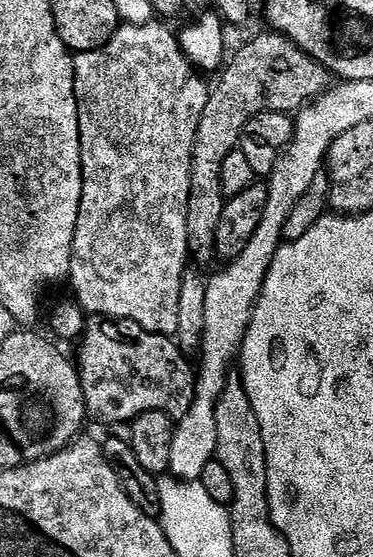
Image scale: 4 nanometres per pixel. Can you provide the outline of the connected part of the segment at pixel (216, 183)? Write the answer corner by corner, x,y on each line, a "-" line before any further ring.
267,30
264,36
255,36
235,57
226,61
225,67
218,73
217,78
219,81
213,84
213,87
207,93
207,101
205,102
205,114
201,114
201,122
197,126
197,134
195,135
195,141
193,142
193,154
191,155
191,177
189,178
189,206
187,207
187,250
192,261
195,260
199,264
207,264
210,260
216,259
215,252
215,235
217,234
217,228
220,223
223,205
225,203
225,197
221,190
221,166
225,162
226,156
230,154
233,149
238,148
239,139
241,134
245,130
245,126
251,121
254,116
261,114
262,112
285,112
288,114
298,113
300,110
307,107
308,104
314,102
316,98
323,95
327,91
329,85
332,83
333,76
326,68
320,66
312,56
302,52
288,36
280,36
278,32
274,30

